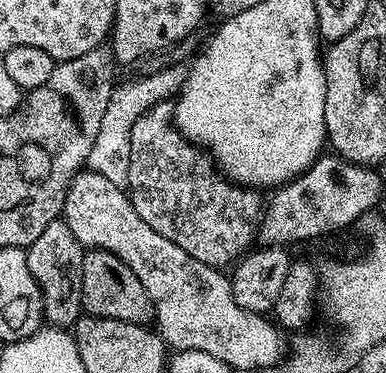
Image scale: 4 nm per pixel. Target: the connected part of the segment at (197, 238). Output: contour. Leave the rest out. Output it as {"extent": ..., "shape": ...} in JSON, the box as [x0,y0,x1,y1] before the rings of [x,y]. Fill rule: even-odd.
{"extent":[128,102,264,270],"shape":[[[166,102],[155,104],[135,124],[128,195],[136,214],[140,214],[156,234],[164,234],[168,242],[176,242],[176,246],[192,254],[192,258],[219,270],[247,255],[249,244],[255,243],[264,211],[263,197],[258,197],[261,195],[255,189],[236,184],[229,176],[222,175],[209,152],[182,137],[172,119],[171,105]]]}

